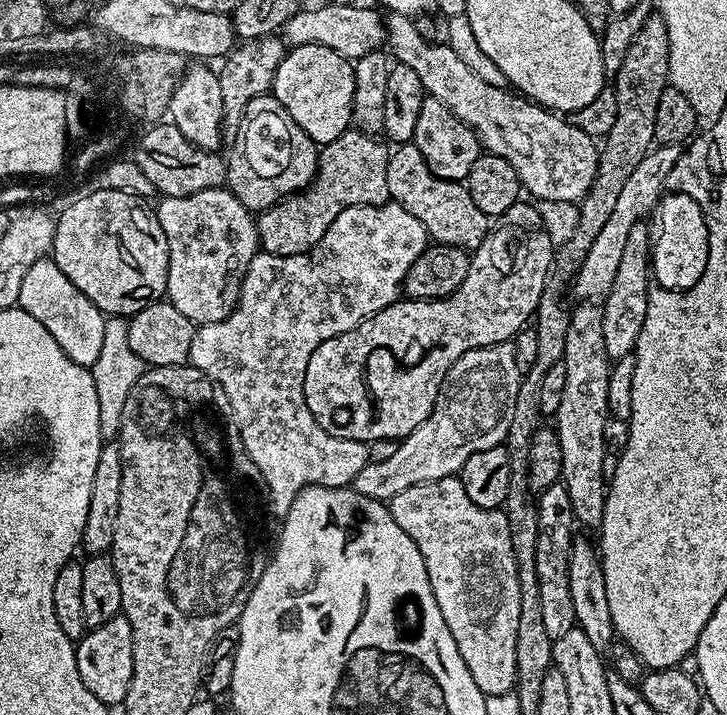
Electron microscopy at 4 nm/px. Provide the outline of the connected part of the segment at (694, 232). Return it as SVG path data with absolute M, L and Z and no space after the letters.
M665 193L660 203L664 222L656 238L656 248L652 252L652 270L655 283L665 291L684 291L694 286L705 270L709 257L709 234L701 207L689 195Z

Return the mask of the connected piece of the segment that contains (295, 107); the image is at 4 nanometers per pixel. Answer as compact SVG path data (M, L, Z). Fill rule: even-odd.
M298 44L285 51L282 62L274 74L271 95L294 118L308 137L323 146L334 142L352 123L354 98L353 61L321 44Z

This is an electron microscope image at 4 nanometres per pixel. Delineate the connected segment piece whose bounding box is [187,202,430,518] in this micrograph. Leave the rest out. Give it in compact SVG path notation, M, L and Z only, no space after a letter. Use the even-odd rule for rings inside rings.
M389 202L386 204L350 206L346 210L342 210L342 214L338 214L338 218L334 218L334 222L330 222L330 230L326 230L326 234L322 234L322 238L309 252L294 254L293 256L275 256L263 250L257 251L244 275L236 309L218 322L201 324L197 327L194 342L190 342L190 354L187 363L202 374L209 376L218 386L222 386L222 390L232 407L232 417L236 419L242 442L246 446L254 466L258 466L260 477L264 480L266 508L269 508L276 515L276 518L282 518L288 513L294 498L298 498L298 494L303 488L310 486L347 488L354 478L358 478L358 470L362 470L362 466L369 464L367 443L349 442L338 438L335 431L322 427L314 418L314 414L310 414L310 406L306 406L306 398L304 397L306 366L310 366L310 354L314 354L314 350L318 350L318 346L322 346L322 342L351 332L352 329L357 328L361 322L375 312L380 312L386 306L395 304L401 295L406 274L410 270L410 266L414 266L414 258L418 258L418 254L422 254L422 250L429 247L429 244L430 237L426 226L422 226L422 222L418 222L418 218L414 218L414 214L410 214L410 210L406 210L401 204Z

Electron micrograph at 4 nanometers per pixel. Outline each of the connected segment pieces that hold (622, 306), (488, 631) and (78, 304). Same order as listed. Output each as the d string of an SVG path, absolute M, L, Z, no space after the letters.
M634 231L630 234L626 240L625 253L618 262L618 272L614 274L611 290L602 300L602 338L606 338L606 354L612 362L633 355L642 322L646 322L650 283L648 284L648 260L642 254L646 250L645 244L646 238L642 232Z
M459 475L438 478L434 482L418 482L418 486L402 490L402 494L394 494L387 506L394 522L414 538L414 546L418 546L418 554L422 554L426 562L434 602L438 602L438 610L442 610L442 618L446 618L446 626L450 626L450 634L454 634L458 654L462 654L462 662L466 662L470 678L478 682L478 690L482 690L485 697L513 691L516 686L515 642L518 640L521 599L510 522L506 514L500 508L474 506Z
M45 258L34 262L34 266L30 266L26 270L26 278L22 278L22 290L18 304L25 312L38 318L38 322L42 322L42 326L46 326L46 330L50 330L54 342L58 342L58 346L71 360L87 369L91 369L92 364L98 362L98 354L102 351L105 313L96 308L94 302L90 302L90 298L86 298L86 294L82 294L82 290L78 290L78 286L74 286L74 282L70 282L70 278L66 278L66 274L62 274L62 270L58 270L58 266L52 259Z

